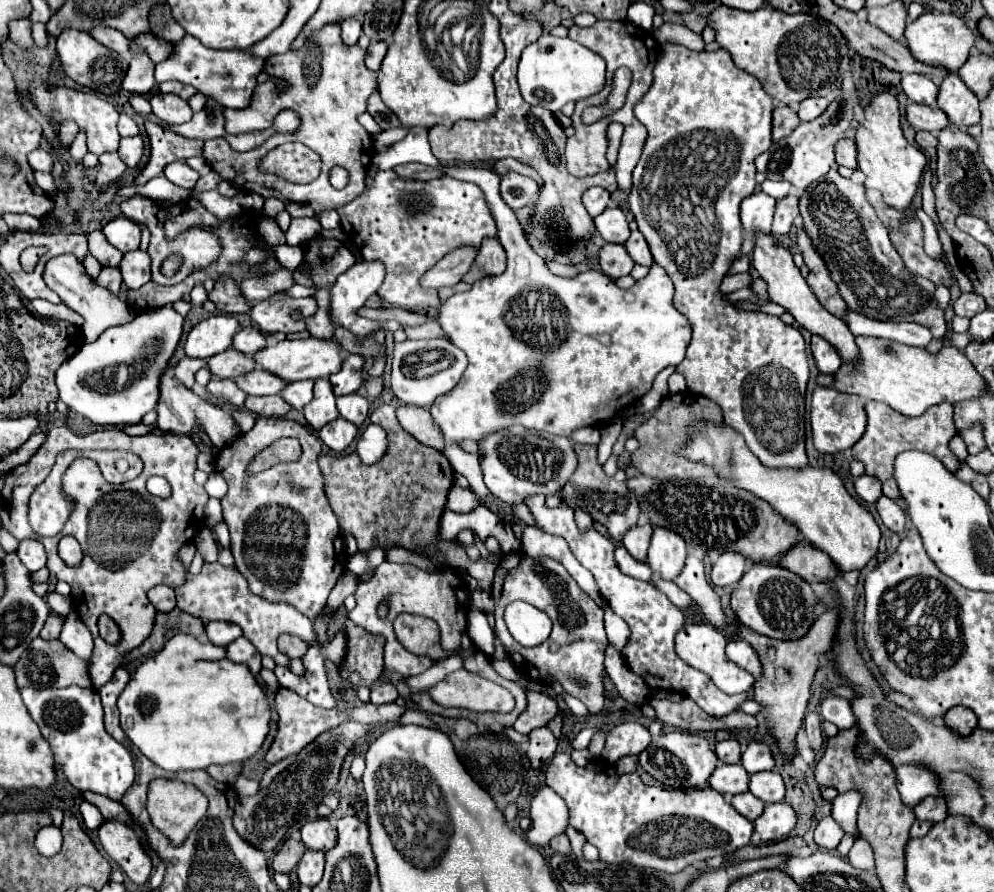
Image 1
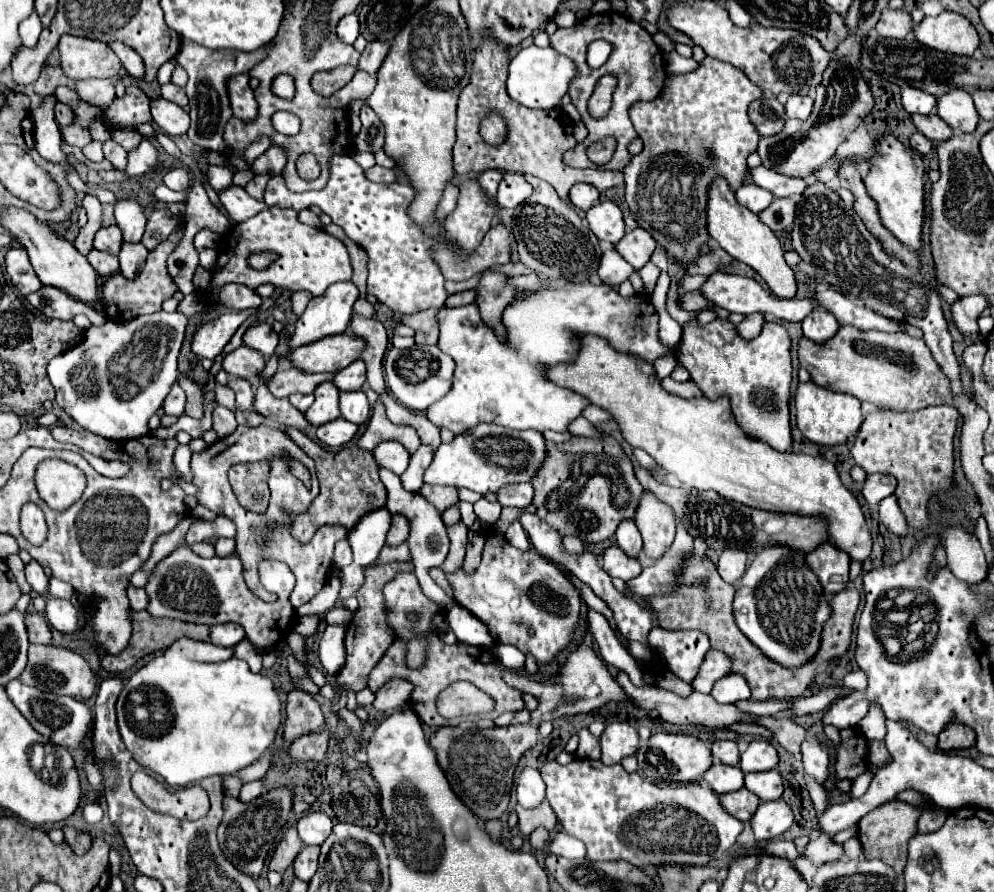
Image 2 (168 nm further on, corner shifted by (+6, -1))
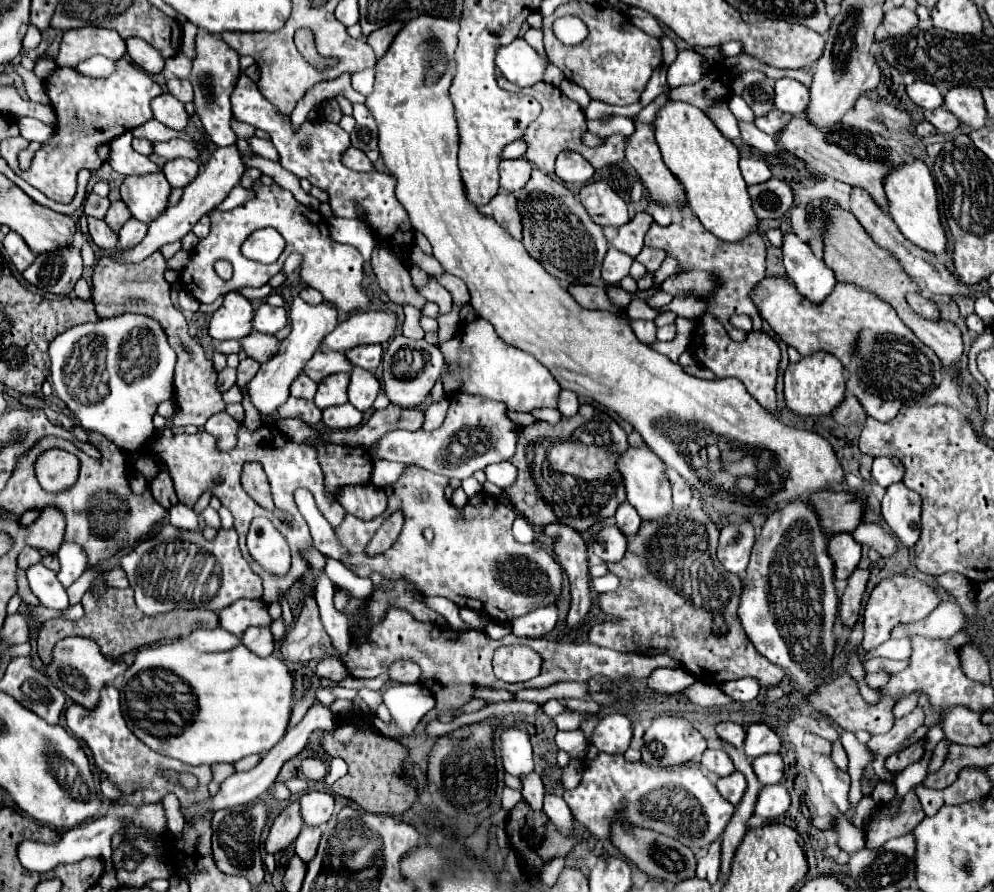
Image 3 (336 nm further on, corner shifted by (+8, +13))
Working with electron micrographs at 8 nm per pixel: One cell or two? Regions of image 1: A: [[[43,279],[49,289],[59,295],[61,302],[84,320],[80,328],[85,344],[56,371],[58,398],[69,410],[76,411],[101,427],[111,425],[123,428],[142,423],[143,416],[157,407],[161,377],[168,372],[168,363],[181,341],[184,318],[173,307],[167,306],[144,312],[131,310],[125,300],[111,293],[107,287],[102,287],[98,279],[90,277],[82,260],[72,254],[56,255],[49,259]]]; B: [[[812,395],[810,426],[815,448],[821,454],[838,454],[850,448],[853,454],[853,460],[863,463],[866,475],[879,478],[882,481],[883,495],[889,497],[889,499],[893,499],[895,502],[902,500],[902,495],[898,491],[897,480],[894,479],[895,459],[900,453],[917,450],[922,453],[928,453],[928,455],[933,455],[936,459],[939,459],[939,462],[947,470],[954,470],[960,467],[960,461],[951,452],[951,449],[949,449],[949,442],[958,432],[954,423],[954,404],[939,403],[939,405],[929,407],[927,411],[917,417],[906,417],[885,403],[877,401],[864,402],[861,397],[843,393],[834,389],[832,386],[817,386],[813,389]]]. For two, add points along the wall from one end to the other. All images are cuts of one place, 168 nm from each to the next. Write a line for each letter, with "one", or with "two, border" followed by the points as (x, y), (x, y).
A: two, border (137, 312), (131, 320), (113, 325), (96, 339), (85, 343)
B: two, border (866, 402), (864, 405), (866, 427), (856, 443), (850, 448)

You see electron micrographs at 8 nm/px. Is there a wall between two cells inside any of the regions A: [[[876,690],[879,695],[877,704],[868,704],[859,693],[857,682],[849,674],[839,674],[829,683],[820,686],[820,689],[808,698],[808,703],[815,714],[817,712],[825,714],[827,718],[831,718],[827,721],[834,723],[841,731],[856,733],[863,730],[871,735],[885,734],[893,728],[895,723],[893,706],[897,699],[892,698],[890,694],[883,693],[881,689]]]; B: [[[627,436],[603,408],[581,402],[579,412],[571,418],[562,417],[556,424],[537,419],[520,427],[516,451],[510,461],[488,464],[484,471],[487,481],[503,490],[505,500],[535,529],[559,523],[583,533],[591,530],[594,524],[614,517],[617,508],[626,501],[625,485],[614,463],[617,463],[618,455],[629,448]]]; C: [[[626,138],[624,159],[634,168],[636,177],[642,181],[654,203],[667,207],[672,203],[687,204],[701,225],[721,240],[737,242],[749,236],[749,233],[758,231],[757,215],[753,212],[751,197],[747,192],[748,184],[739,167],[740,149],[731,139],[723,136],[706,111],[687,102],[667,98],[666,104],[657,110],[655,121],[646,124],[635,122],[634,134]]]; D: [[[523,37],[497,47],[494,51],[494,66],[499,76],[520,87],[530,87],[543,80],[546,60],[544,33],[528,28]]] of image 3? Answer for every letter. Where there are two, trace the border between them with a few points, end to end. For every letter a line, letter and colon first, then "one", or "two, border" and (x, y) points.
A: one
B: two, border (510, 460), (517, 470), (516, 477), (503, 490)
C: two, border (652, 122), (653, 136), (657, 149), (661, 154), (661, 160), (681, 187), (686, 203)
D: two, border (521, 37), (533, 48), (544, 56)

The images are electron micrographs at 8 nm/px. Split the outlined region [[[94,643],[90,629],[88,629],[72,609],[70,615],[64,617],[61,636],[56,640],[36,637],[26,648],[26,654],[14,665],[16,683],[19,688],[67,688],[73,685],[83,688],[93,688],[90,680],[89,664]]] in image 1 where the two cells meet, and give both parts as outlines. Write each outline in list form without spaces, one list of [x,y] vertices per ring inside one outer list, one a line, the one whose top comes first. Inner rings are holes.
[[[74,609],[70,615],[64,617],[59,639],[77,658],[81,658],[82,662],[90,662],[94,648],[92,634]]]
[[[38,636],[29,643],[26,654],[14,665],[14,673],[19,688],[67,688],[73,685],[93,688],[89,664],[90,662],[82,662],[81,658],[77,658],[60,639],[46,640]]]

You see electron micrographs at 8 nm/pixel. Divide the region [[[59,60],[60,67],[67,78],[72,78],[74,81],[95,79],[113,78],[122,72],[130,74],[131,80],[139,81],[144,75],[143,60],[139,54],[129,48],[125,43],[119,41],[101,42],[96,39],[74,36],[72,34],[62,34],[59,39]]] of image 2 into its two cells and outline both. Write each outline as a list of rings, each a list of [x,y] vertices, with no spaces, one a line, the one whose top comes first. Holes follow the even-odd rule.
[[[62,34],[59,39],[60,67],[74,81],[113,78],[123,72],[117,55],[108,43],[96,39]]]
[[[119,41],[108,42],[109,48],[117,55],[122,64],[123,72],[130,74],[131,80],[139,81],[140,77],[144,75],[143,60],[139,54],[129,48],[125,43]]]

